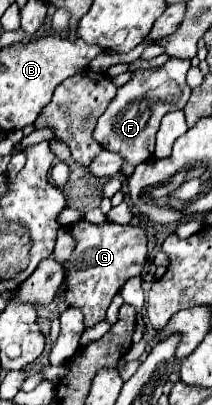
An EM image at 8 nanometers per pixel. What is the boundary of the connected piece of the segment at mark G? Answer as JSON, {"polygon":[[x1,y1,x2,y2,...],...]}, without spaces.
{"polygon":[[78,221,70,225,70,233,76,241,68,261,58,261,66,273,66,303,76,307,84,315,84,327,92,327,106,317,106,309,120,287,142,273,148,261,148,239,140,225,118,225,118,223,88,223]]}

